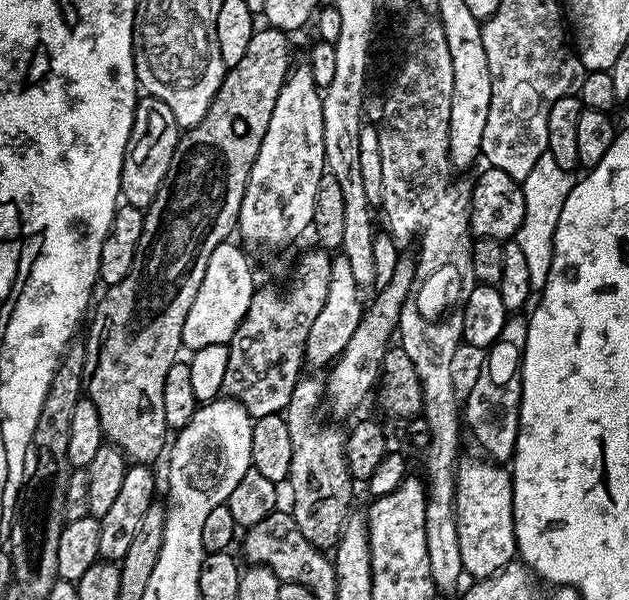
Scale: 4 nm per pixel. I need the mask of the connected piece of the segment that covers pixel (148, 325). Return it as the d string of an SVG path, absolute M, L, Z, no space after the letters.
M254 29L243 60L226 69L219 92L211 100L211 108L207 108L207 116L182 133L175 156L171 156L171 168L167 168L167 176L163 184L159 184L155 200L151 200L144 210L143 236L139 236L139 248L135 248L135 264L131 264L131 272L127 272L119 284L104 291L106 294L101 303L99 298L88 323L89 338L85 342L88 366L83 390L95 404L95 412L99 412L105 442L118 446L133 464L153 464L160 454L162 457L166 453L163 384L171 364L179 360L180 354L177 353L183 350L183 320L187 320L195 292L199 292L199 284L203 284L203 272L207 272L211 252L215 252L219 244L230 241L237 230L237 217L251 176L251 164L255 164L255 156L259 156L259 144L263 144L263 136L267 136L267 124L271 124L275 100L279 100L279 92L291 69L290 35L284 30L264 29Z

